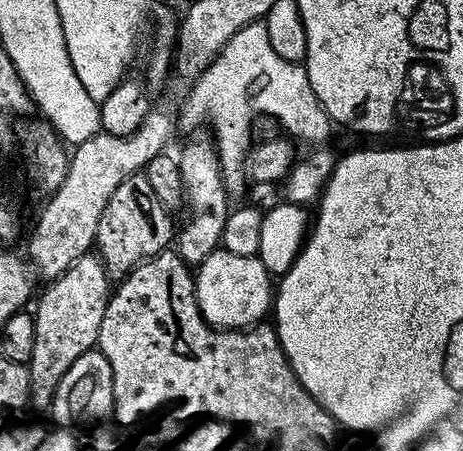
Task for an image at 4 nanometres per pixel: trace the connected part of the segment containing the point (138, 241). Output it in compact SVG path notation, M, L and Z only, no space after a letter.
M139 172L125 178L120 188L112 192L112 200L108 200L100 215L100 228L96 228L96 253L111 279L125 278L137 268L139 262L156 256L175 241L176 222L166 215L148 175Z

